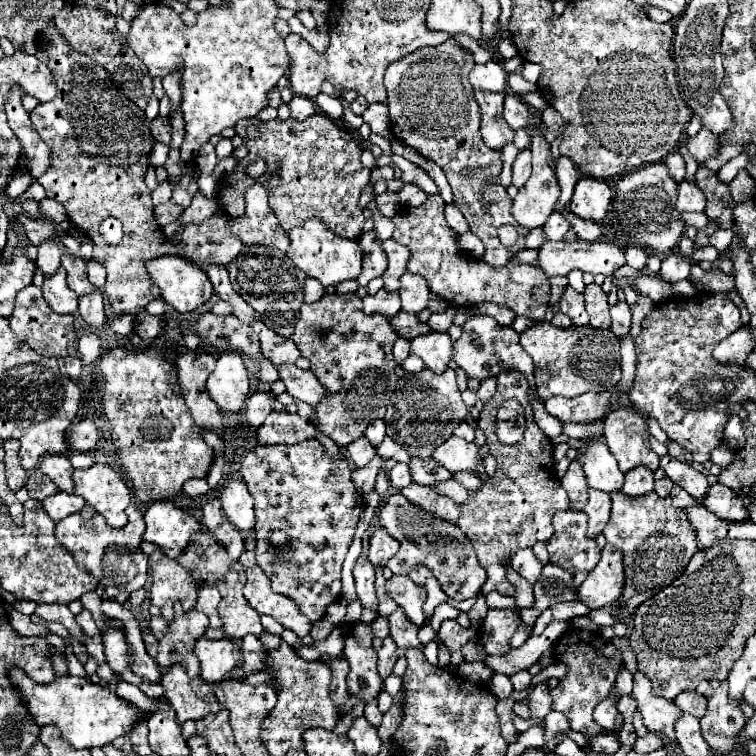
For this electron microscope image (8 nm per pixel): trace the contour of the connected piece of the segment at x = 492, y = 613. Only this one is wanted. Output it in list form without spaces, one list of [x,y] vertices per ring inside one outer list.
[[[516,607],[490,609],[480,627],[480,641],[490,655],[506,655],[510,639],[520,625],[520,611]]]

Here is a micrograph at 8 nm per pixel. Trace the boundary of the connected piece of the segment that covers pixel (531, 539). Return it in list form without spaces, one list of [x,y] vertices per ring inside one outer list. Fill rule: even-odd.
[[[504,371],[498,377],[498,391],[492,399],[484,403],[480,411],[478,427],[486,435],[486,447],[496,459],[496,473],[480,485],[476,491],[468,491],[468,499],[458,505],[460,517],[458,527],[472,541],[480,565],[486,569],[488,579],[482,587],[482,593],[498,591],[502,595],[512,595],[514,587],[506,579],[506,565],[510,565],[512,553],[524,547],[532,547],[536,541],[548,541],[554,533],[552,517],[556,511],[570,509],[568,495],[554,475],[554,443],[540,431],[532,413],[528,411],[524,439],[512,447],[506,447],[496,437],[496,411],[504,397],[514,397],[526,401],[528,381],[518,371]]]

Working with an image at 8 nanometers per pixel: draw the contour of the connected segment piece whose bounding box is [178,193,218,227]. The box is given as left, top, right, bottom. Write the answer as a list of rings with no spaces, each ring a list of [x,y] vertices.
[[[196,193],[192,197],[192,205],[186,207],[186,211],[178,219],[178,223],[180,223],[180,227],[184,227],[188,223],[202,223],[204,219],[212,217],[216,213],[216,209],[218,209],[218,205],[214,203],[214,199],[208,199],[202,193]]]

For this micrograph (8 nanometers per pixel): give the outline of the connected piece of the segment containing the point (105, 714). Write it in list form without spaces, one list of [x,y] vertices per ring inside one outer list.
[[[22,669],[10,671],[12,683],[26,699],[26,707],[36,719],[38,725],[56,725],[62,731],[62,737],[68,739],[76,749],[92,749],[104,747],[120,735],[130,733],[130,727],[136,721],[148,719],[148,713],[130,705],[126,699],[112,693],[108,687],[92,683],[84,677],[58,677],[48,685],[40,685],[32,681]]]

